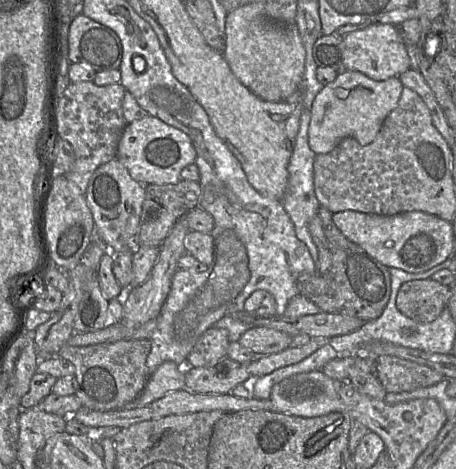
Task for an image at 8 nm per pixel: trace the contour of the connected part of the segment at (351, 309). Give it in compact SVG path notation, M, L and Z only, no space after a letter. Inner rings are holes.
M321 206L318 215L331 252L331 267L326 274L319 272L300 274L297 278L300 295L313 302L324 313L353 316L365 323L378 319L391 294L388 268L348 240L333 223L333 213Z

